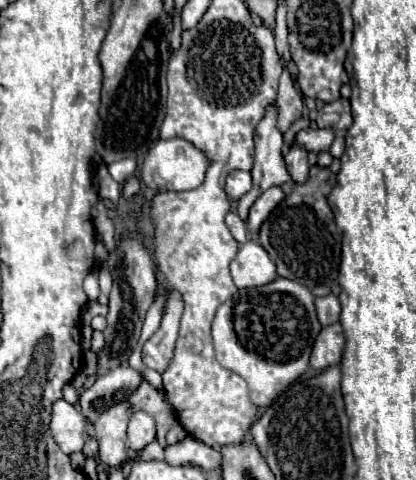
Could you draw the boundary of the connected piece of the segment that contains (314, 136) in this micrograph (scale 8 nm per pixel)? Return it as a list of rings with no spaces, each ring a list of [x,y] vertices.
[[[302,129],[296,133],[296,143],[300,143],[306,151],[314,151],[314,153],[322,153],[328,151],[330,145],[334,141],[334,131],[328,129]]]

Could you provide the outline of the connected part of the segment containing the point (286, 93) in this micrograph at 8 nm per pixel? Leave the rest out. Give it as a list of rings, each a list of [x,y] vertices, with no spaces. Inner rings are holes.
[[[280,57],[280,65],[282,65],[282,75],[280,75],[280,91],[278,91],[278,99],[276,99],[276,109],[278,109],[278,131],[286,133],[290,129],[290,125],[302,117],[304,111],[304,101],[302,95],[298,95],[294,83],[292,83],[292,75],[288,71],[288,63]]]

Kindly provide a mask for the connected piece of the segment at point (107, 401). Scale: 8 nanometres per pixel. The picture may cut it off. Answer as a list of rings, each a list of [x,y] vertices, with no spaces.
[[[128,365],[100,375],[92,387],[80,393],[80,409],[84,419],[88,423],[96,423],[98,415],[126,399],[140,385],[140,379],[140,373]]]

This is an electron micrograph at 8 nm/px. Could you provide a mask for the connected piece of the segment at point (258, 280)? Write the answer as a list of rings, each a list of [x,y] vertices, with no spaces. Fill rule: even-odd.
[[[250,239],[244,245],[240,245],[236,259],[230,263],[230,273],[236,283],[236,287],[260,287],[264,283],[270,283],[276,279],[276,265],[260,247],[258,241]]]

